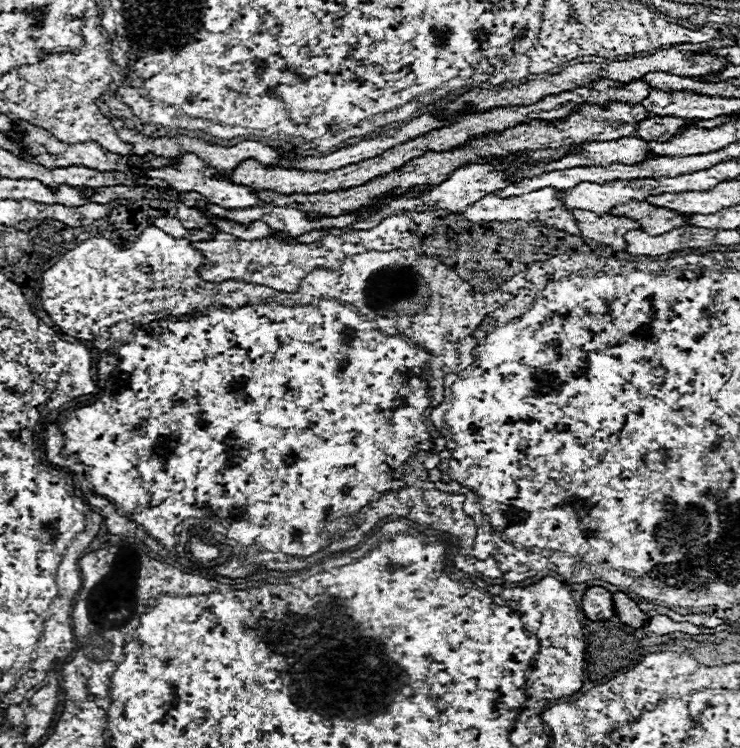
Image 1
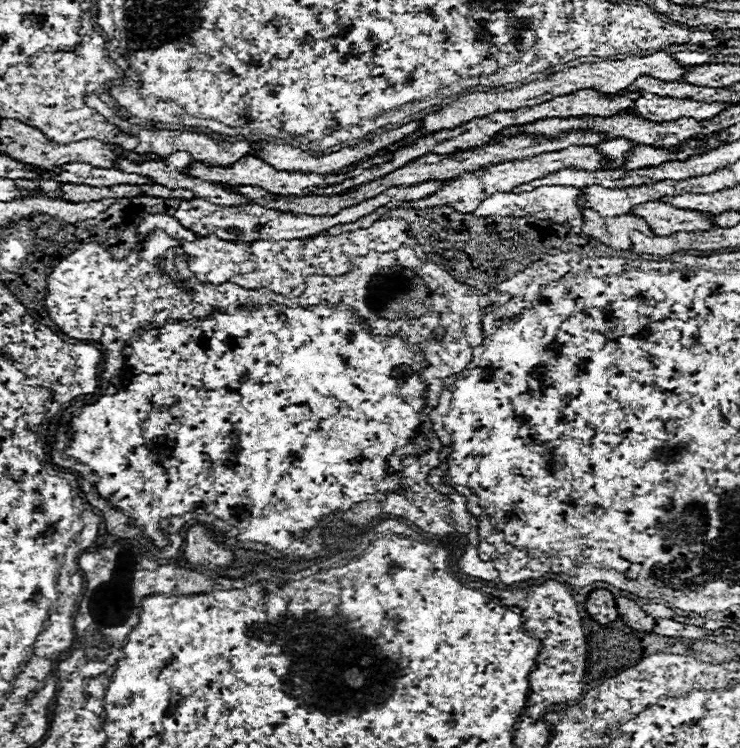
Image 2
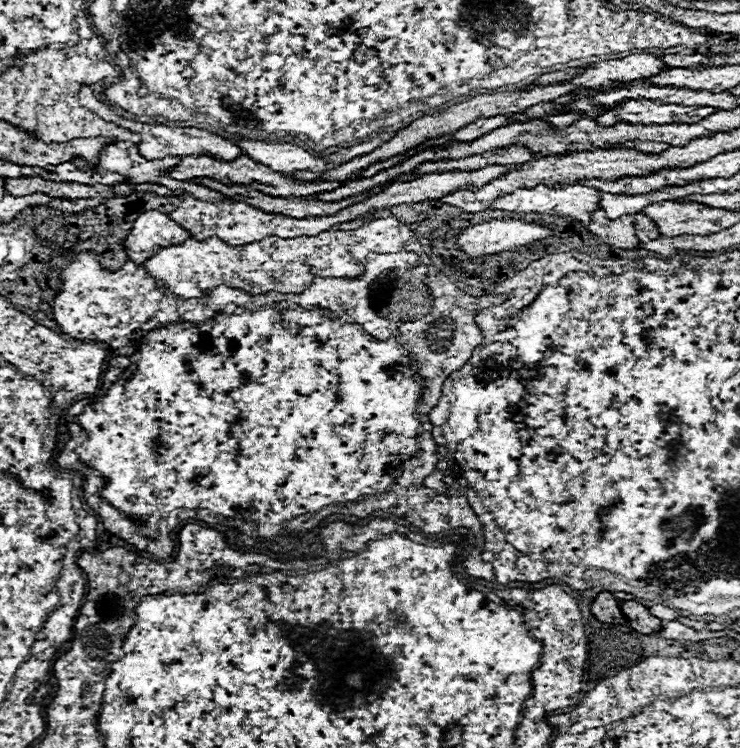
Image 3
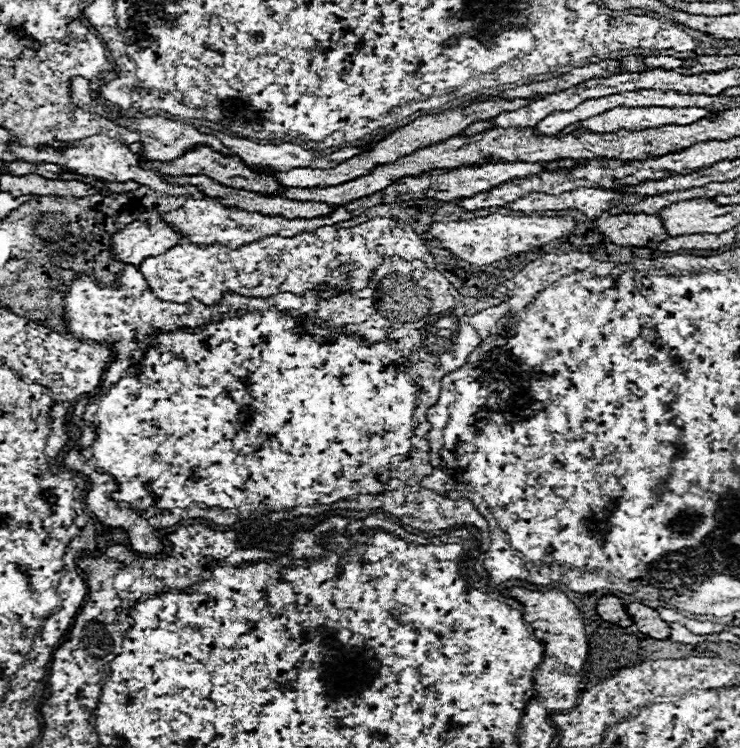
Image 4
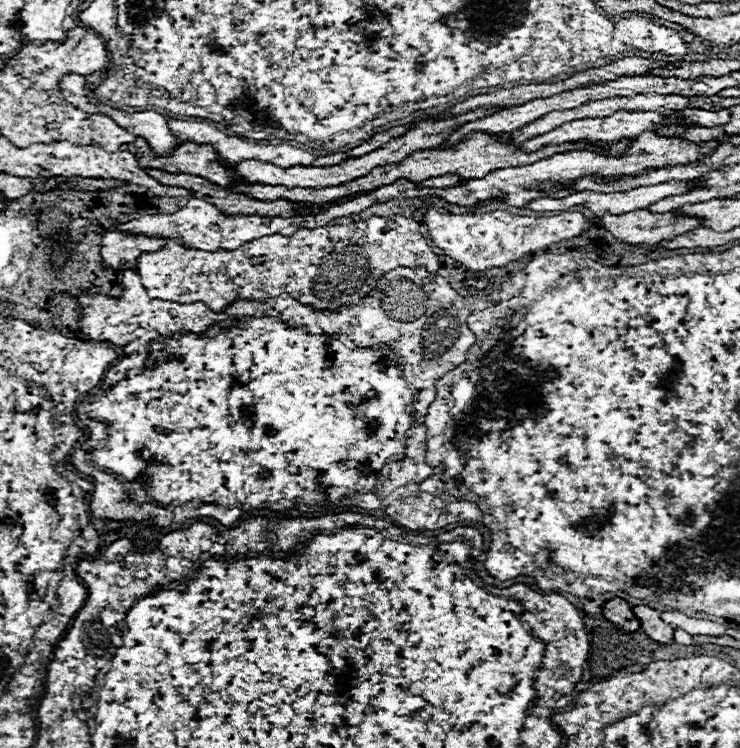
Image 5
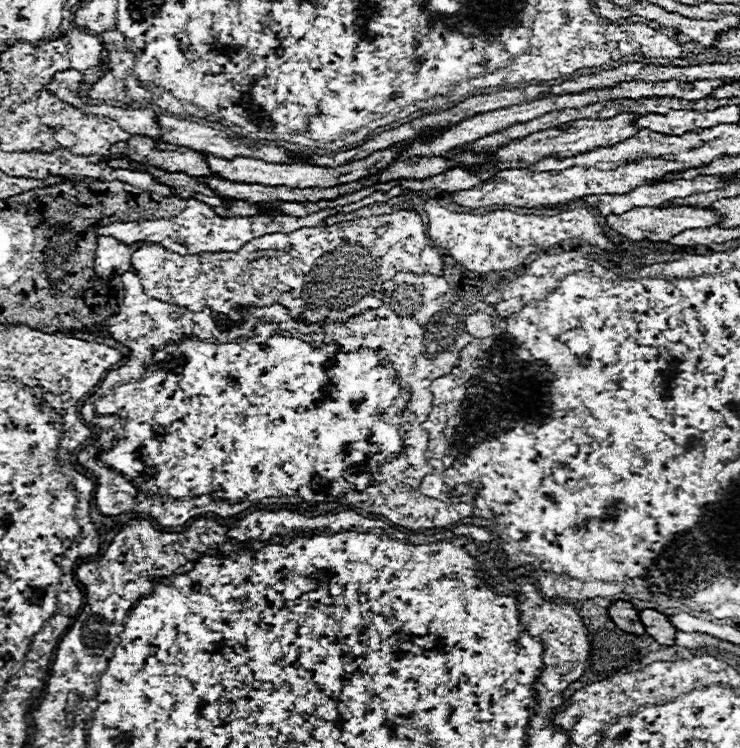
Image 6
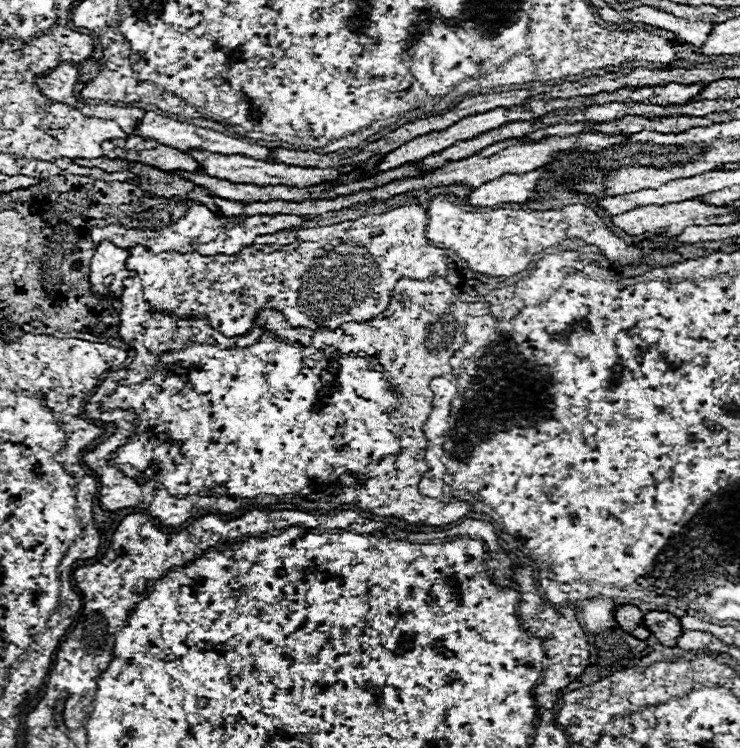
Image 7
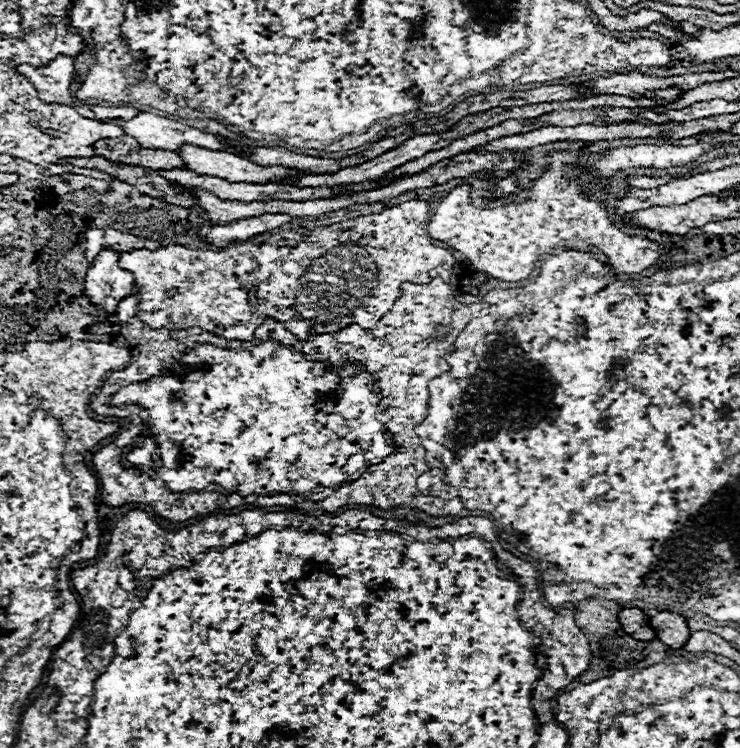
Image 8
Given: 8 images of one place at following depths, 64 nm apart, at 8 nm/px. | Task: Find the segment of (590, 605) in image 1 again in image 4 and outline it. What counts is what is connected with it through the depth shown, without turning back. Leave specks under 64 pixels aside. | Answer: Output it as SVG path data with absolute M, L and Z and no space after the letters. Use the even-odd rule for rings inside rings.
M604 596L604 598L600 598L598 606L596 606L596 612L600 614L602 620L612 622L612 624L622 626L622 628L628 628L628 626L634 624L634 620L630 618L630 614L626 612L626 606L616 596Z

